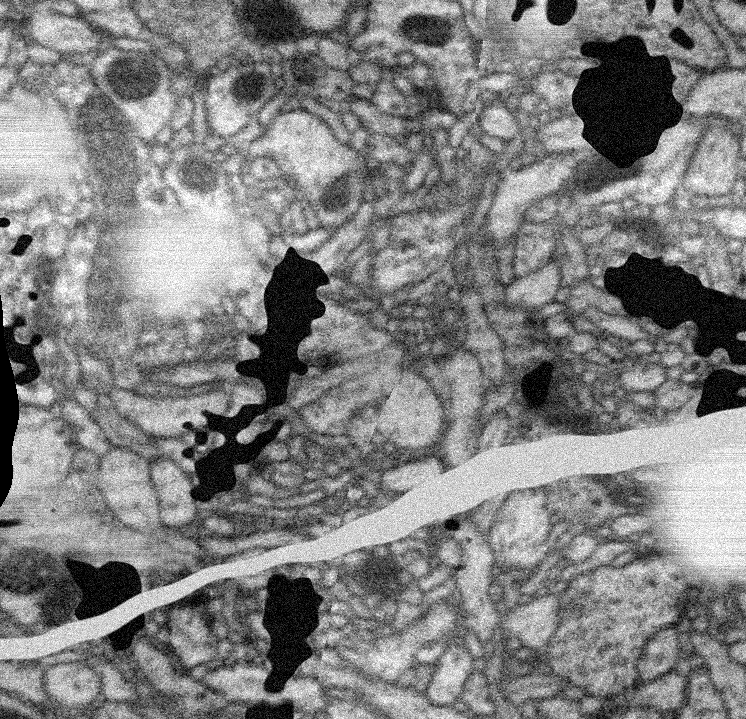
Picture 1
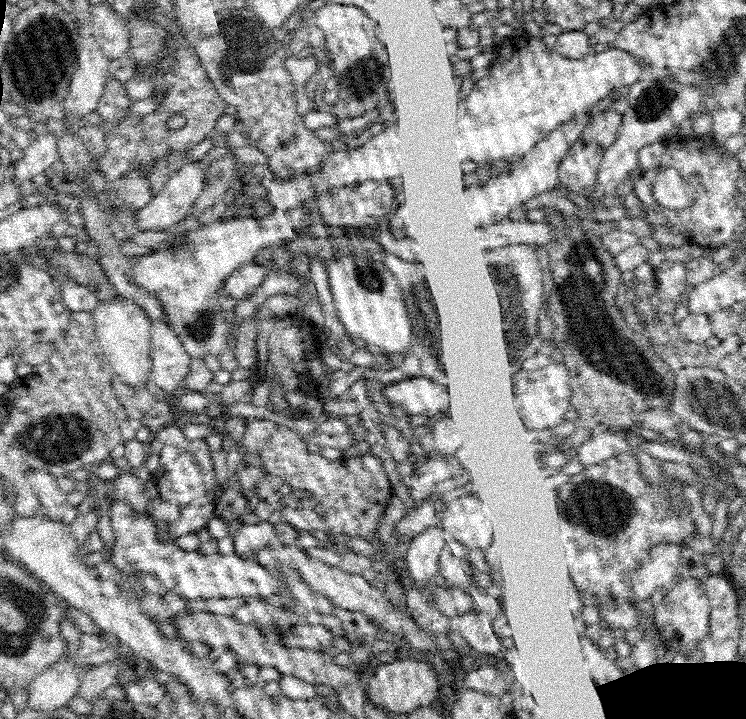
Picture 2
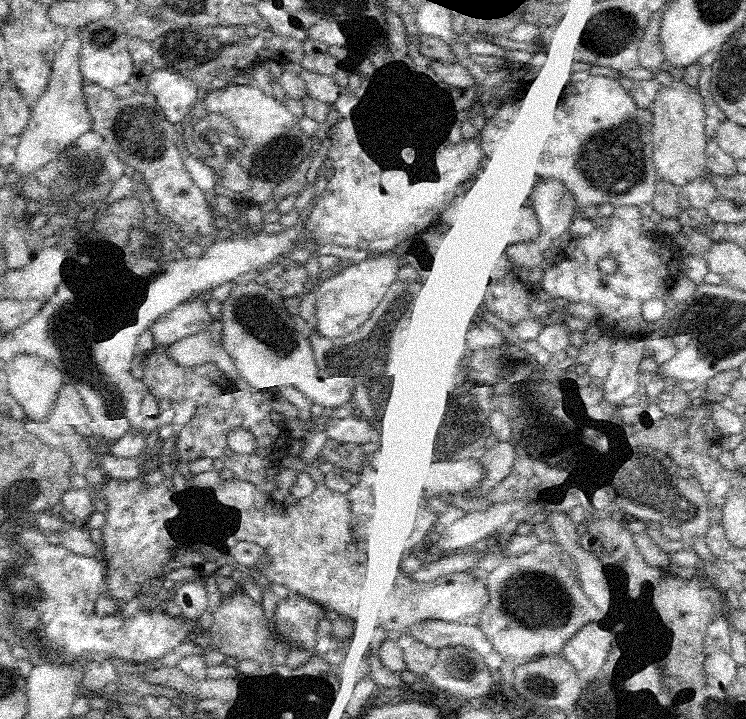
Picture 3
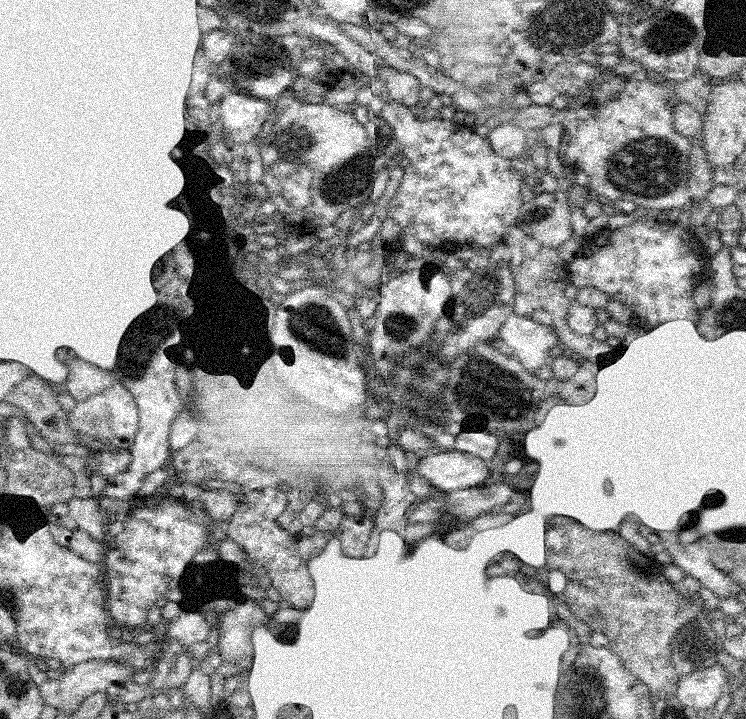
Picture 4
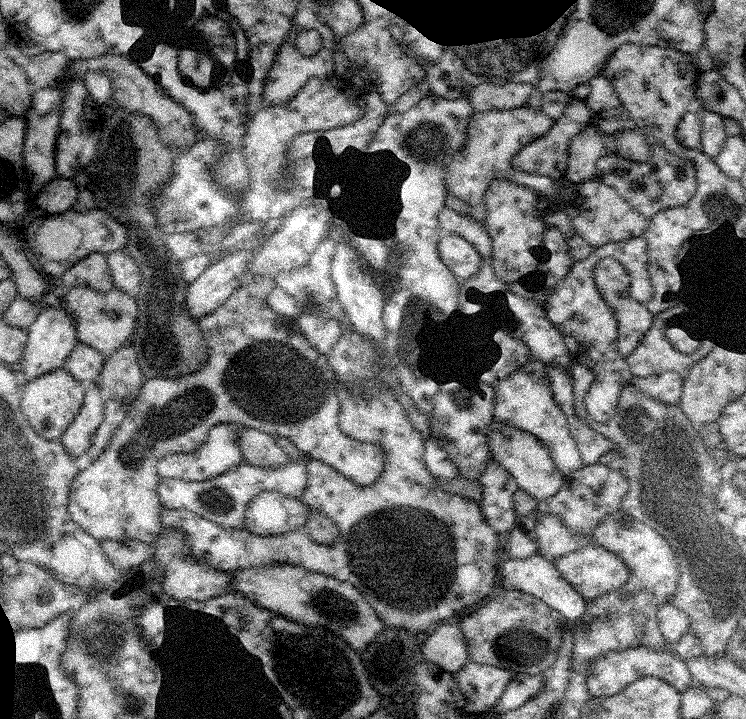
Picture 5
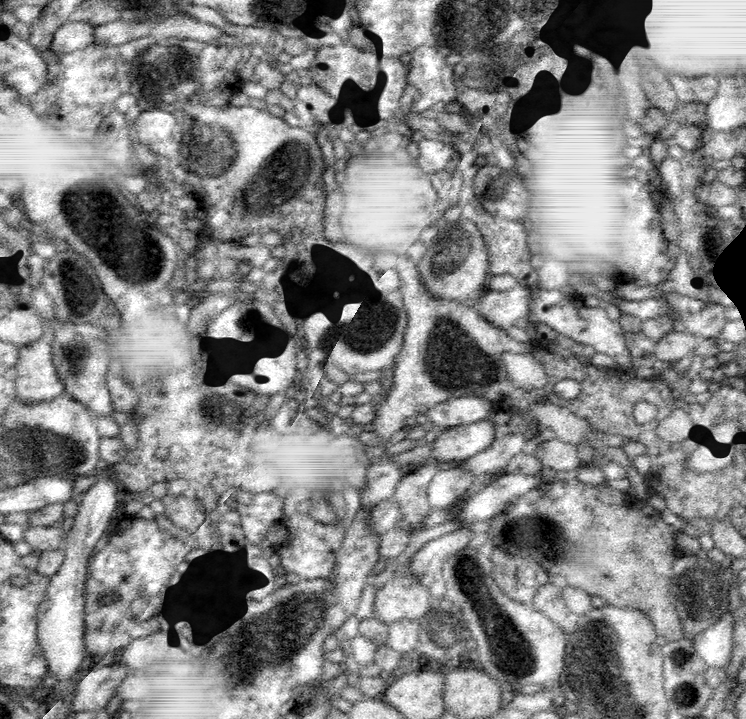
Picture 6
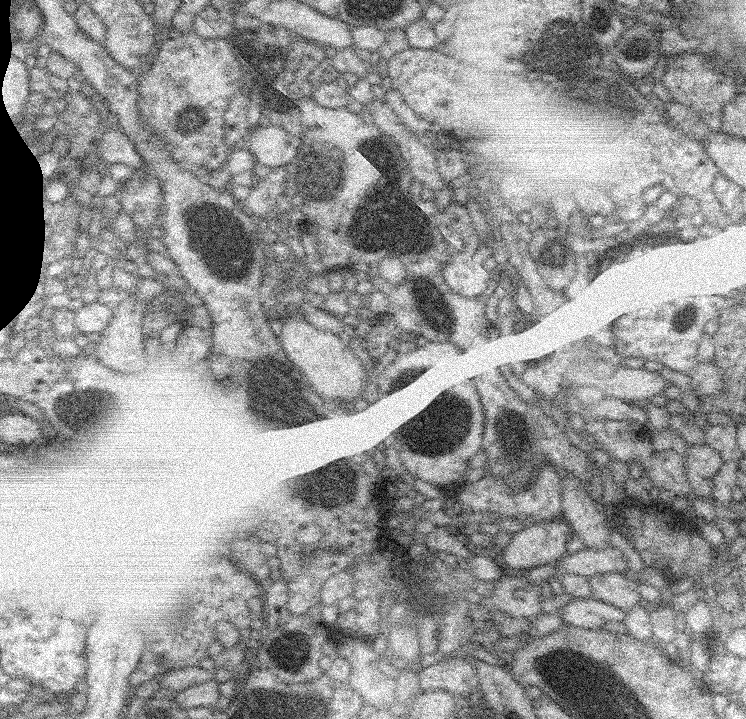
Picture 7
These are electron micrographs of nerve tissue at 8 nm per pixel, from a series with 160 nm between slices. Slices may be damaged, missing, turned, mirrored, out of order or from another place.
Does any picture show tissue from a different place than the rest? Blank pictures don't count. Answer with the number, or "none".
5

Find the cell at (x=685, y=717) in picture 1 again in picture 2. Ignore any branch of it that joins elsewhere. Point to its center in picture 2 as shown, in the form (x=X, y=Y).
(x=716, y=652)

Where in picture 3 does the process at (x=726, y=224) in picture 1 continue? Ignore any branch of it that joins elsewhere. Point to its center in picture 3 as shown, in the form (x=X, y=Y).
(x=740, y=272)

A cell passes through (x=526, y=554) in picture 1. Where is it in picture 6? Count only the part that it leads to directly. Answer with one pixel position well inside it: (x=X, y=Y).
(x=456, y=412)

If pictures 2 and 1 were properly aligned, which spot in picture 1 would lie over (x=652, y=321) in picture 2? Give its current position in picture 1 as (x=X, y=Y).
(x=613, y=395)

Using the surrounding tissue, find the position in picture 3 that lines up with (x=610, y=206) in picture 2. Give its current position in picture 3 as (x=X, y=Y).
(x=518, y=299)

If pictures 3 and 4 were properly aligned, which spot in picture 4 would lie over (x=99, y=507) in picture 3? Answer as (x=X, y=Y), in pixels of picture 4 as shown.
(x=104, y=516)

